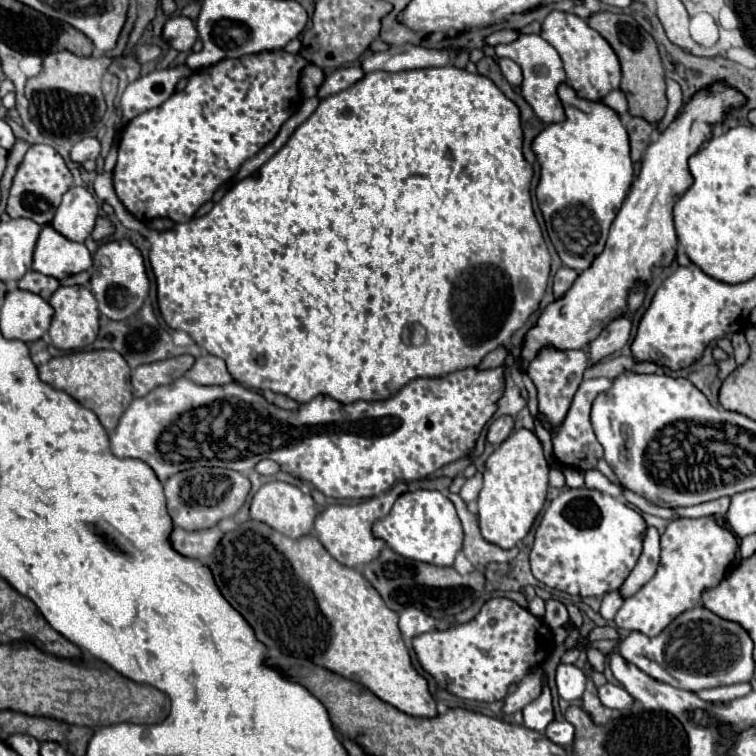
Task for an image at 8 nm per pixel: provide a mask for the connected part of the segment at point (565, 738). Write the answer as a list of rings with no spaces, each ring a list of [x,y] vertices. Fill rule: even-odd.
[[[554,721],[554,723],[550,723],[548,729],[546,729],[546,737],[552,739],[554,743],[562,745],[562,747],[572,745],[574,733],[576,733],[576,731],[574,731],[572,723],[568,723],[568,721]]]

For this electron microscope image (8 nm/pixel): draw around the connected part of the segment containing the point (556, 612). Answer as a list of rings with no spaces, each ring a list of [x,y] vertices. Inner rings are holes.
[[[556,599],[545,601],[544,622],[551,628],[555,629],[564,626],[569,621],[569,614],[565,605]]]

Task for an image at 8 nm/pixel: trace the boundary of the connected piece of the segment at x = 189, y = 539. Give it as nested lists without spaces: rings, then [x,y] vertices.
[[[218,525],[204,529],[204,531],[184,531],[184,529],[176,527],[172,531],[172,545],[178,553],[182,553],[186,557],[204,559],[218,547],[222,535],[224,533]]]

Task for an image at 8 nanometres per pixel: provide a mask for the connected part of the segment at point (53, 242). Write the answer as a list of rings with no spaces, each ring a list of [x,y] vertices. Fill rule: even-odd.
[[[50,225],[42,227],[34,251],[34,271],[64,279],[88,269],[92,269],[92,255],[84,243],[66,239]]]

